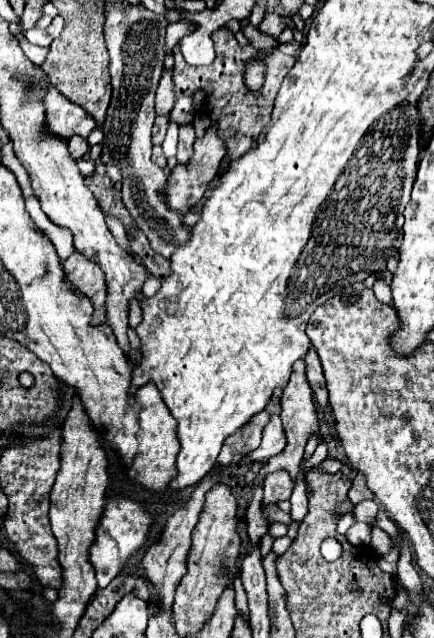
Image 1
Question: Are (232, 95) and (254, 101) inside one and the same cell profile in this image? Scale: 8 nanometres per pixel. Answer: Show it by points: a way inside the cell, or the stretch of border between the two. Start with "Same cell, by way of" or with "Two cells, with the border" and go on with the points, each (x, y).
Same cell, by way of (242, 102)

